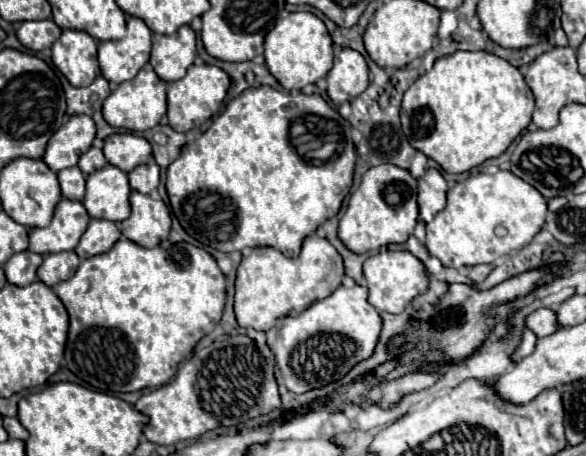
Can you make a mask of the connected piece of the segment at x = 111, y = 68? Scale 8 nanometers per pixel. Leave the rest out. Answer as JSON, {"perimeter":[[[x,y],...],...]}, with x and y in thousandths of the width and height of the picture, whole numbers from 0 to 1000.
{"perimeter":[[[218,39],[218,70],[208,88],[171,92],[167,132],[174,167],[188,180],[225,175],[253,136],[259,70],[239,39]]]}

